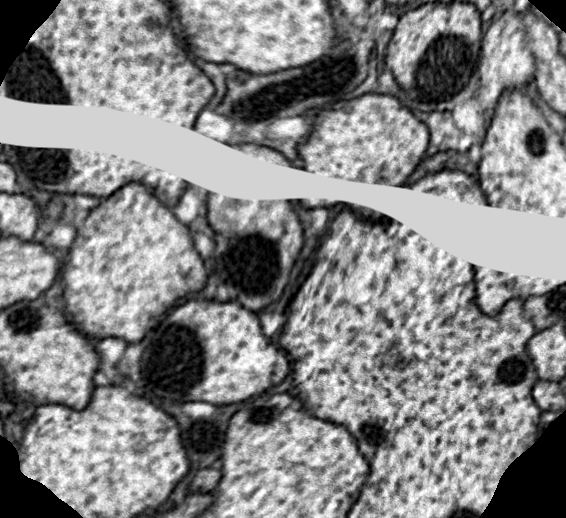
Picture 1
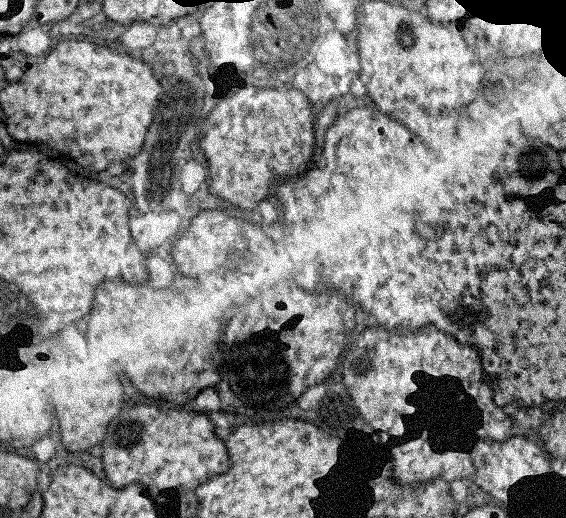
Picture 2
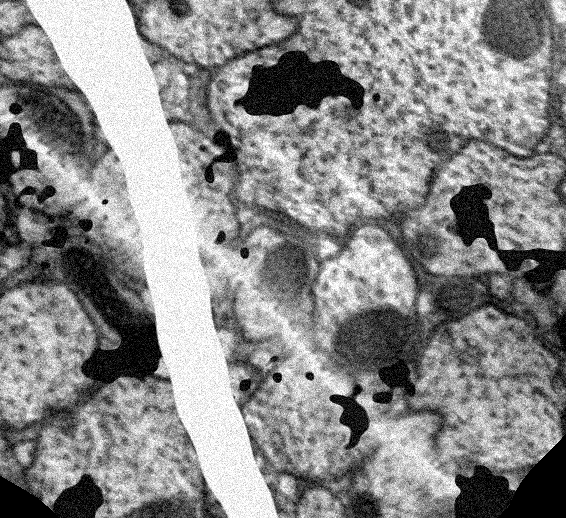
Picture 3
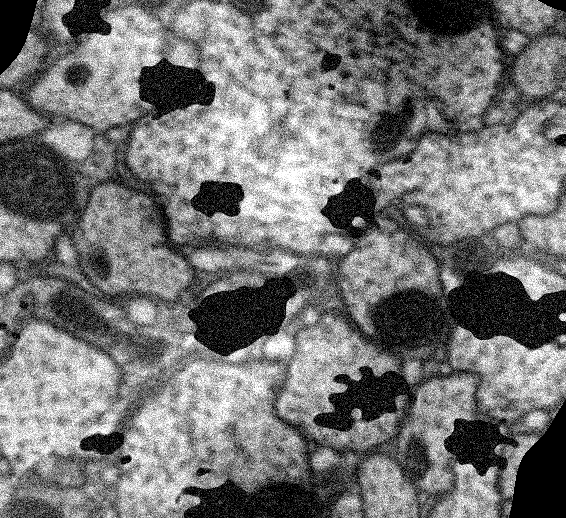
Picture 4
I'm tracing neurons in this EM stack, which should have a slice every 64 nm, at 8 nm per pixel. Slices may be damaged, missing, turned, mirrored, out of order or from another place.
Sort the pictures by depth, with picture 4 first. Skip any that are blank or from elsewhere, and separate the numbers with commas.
4, 2, 1, 3

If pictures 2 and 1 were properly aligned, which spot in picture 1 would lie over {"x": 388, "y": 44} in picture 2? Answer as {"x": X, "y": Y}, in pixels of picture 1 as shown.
{"x": 518, "y": 137}

